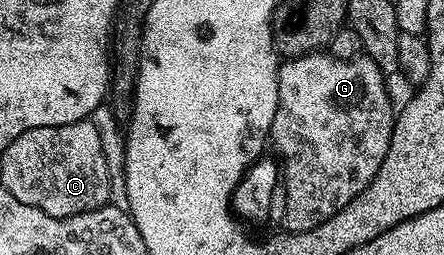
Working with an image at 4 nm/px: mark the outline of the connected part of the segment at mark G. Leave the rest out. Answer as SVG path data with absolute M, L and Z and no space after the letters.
M307 52L298 58L283 61L278 68L278 107L276 116L272 120L269 141L278 149L277 157L280 159L280 178L287 190L287 214L284 223L285 229L290 232L305 232L324 224L344 204L348 204L376 176L380 164L384 164L384 156L390 147L392 132L394 131L394 120L396 117L396 106L390 103L390 94L386 91L387 75L382 73L381 68L370 58L365 56L351 56L346 59L338 59L329 52Z

